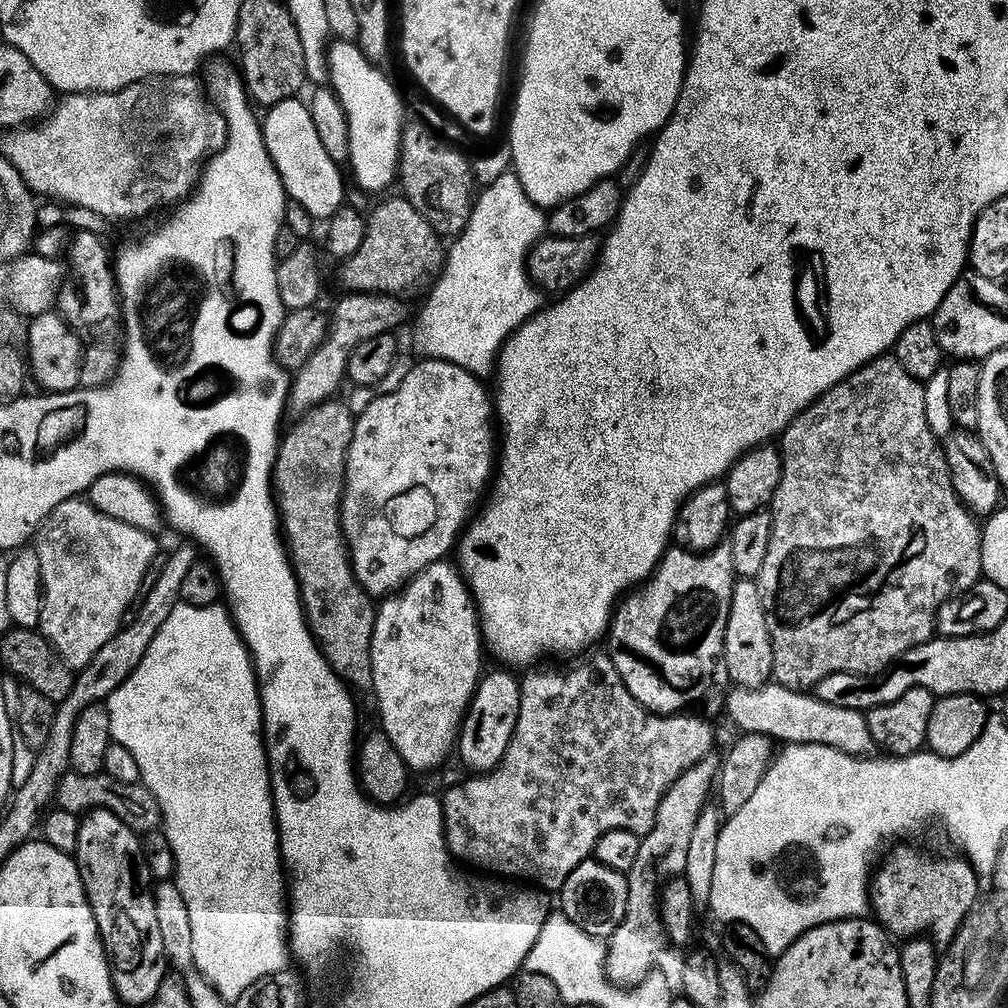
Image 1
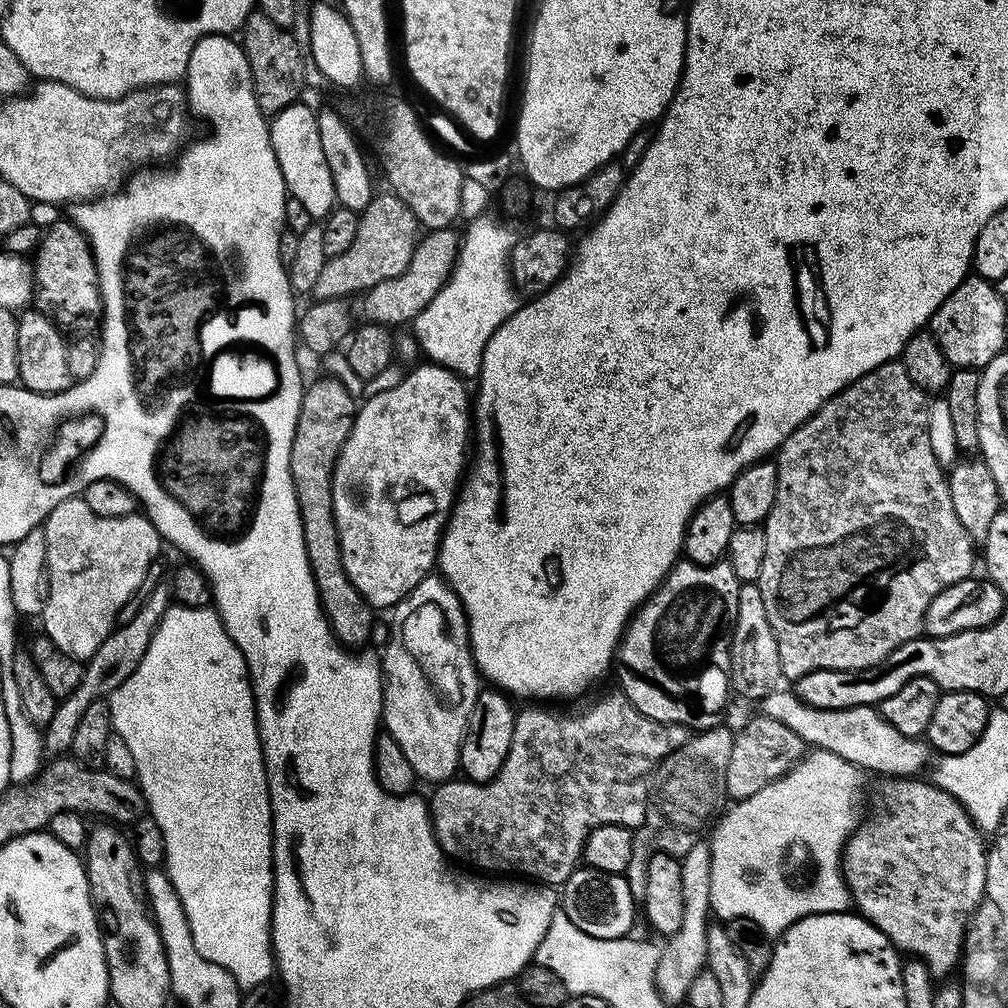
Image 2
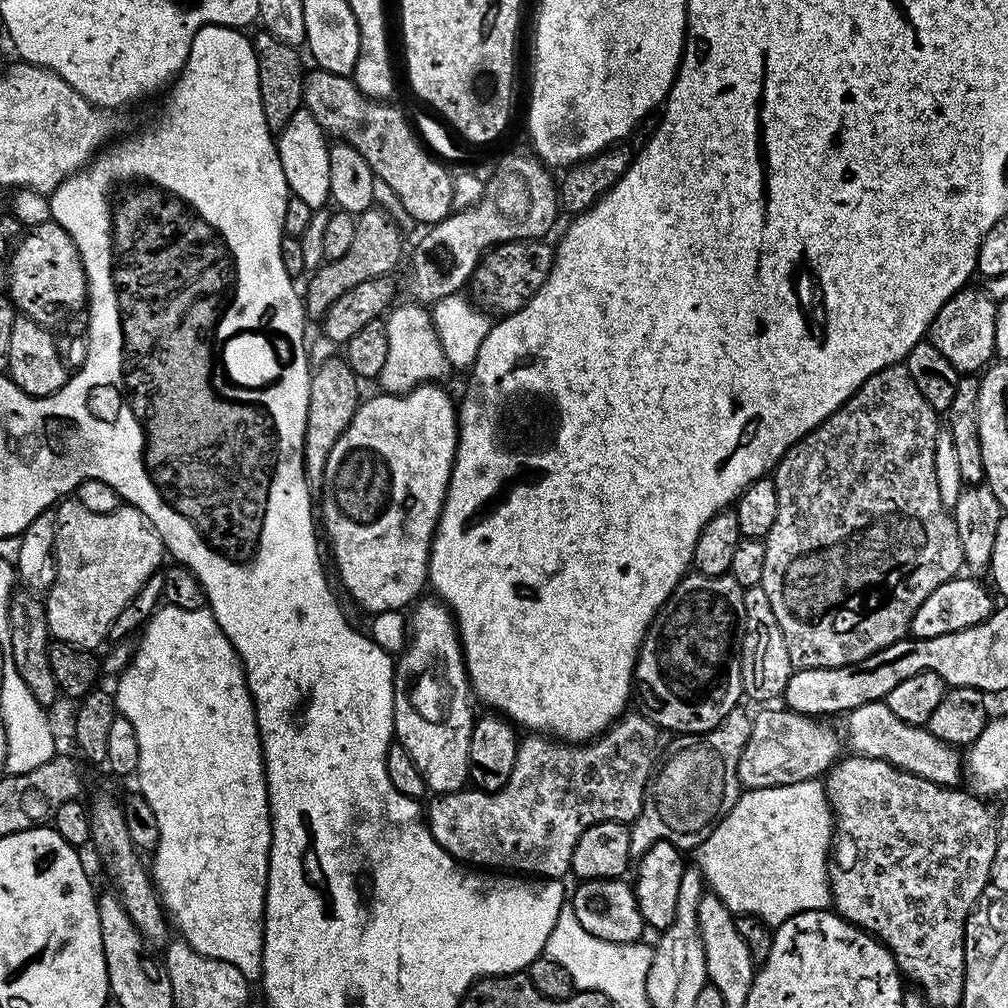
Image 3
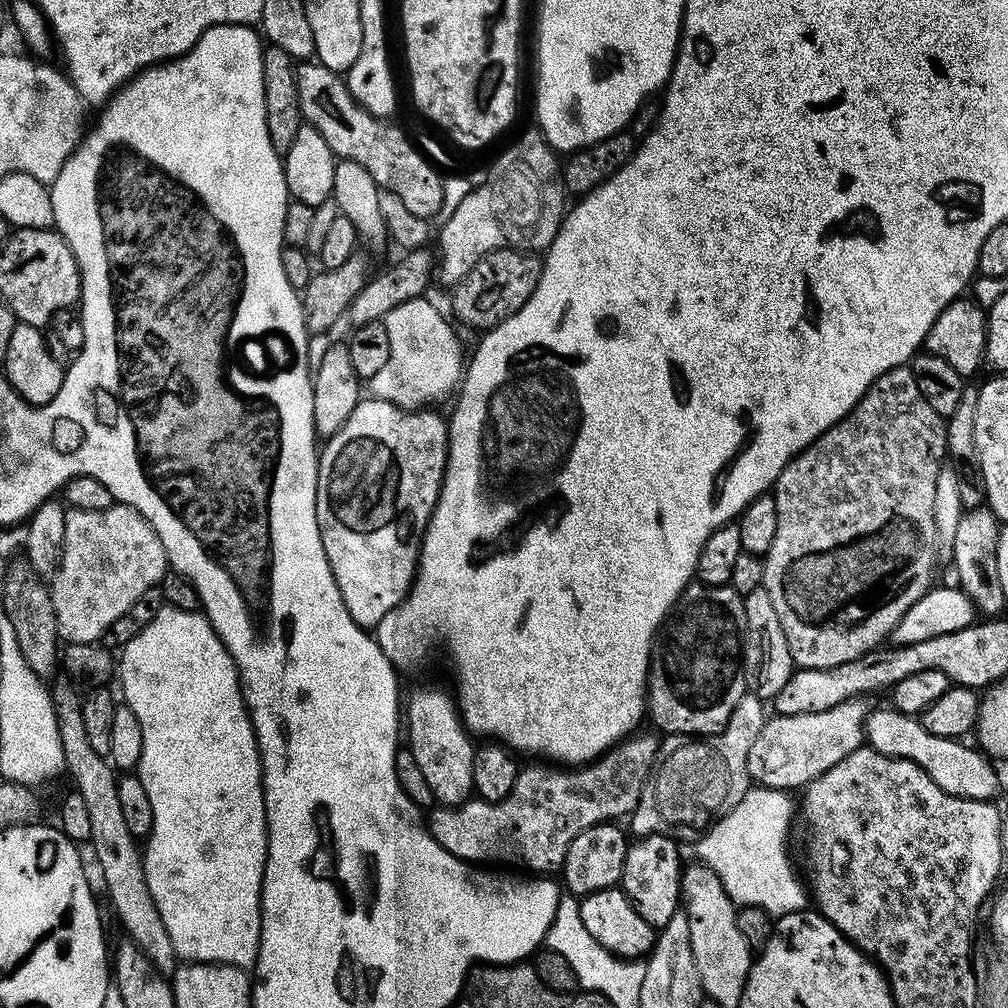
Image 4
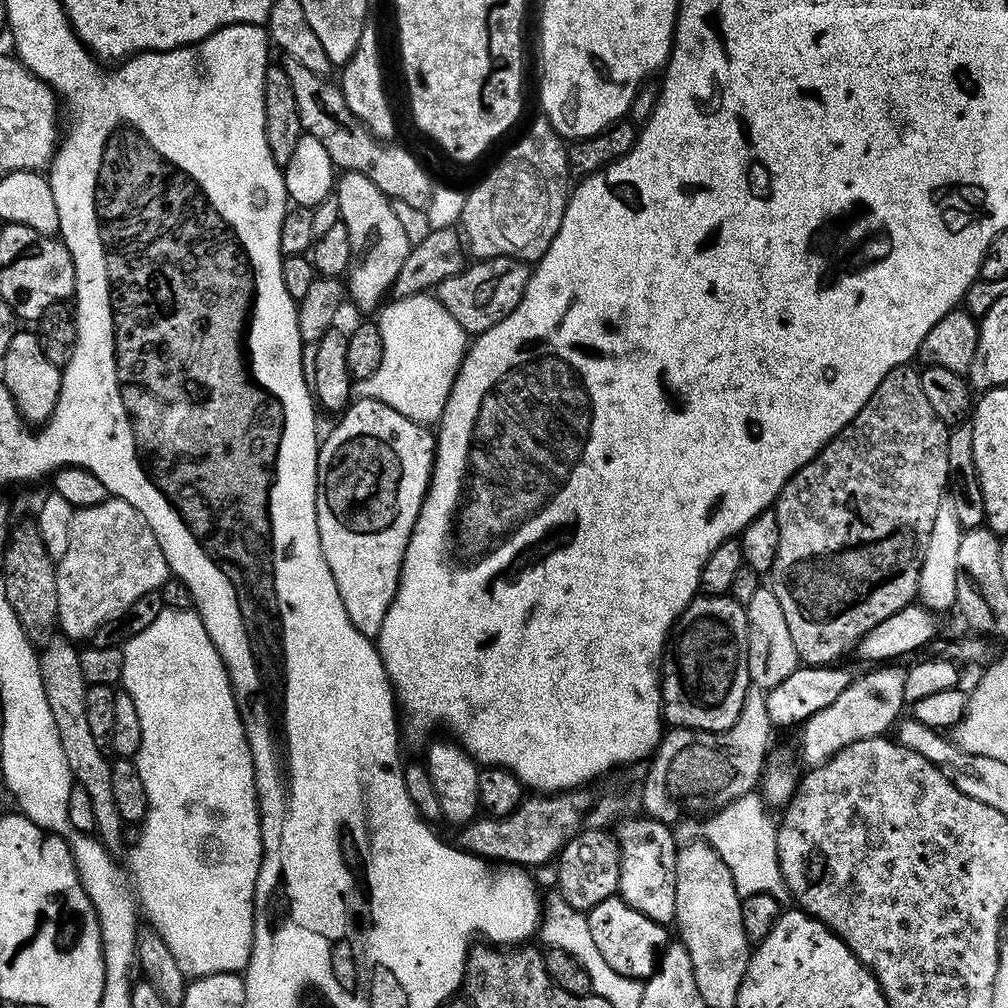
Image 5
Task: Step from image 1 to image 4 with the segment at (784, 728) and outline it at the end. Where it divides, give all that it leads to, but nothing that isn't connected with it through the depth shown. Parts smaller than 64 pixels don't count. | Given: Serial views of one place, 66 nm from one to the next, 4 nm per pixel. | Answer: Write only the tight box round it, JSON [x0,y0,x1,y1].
[866,706,996,800]

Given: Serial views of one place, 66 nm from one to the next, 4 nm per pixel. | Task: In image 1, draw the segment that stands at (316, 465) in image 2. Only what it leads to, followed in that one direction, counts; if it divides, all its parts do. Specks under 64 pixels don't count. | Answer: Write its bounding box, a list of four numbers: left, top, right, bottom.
[274,398,376,689]

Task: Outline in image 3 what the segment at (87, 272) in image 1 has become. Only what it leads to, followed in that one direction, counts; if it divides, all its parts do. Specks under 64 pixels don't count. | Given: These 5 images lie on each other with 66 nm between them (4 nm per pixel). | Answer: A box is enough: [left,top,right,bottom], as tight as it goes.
[6,219,88,325]

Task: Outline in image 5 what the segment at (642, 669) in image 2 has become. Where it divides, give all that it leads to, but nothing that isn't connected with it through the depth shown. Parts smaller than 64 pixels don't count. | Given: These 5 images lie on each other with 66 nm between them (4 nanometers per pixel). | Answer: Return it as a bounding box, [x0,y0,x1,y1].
[660,594,750,732]

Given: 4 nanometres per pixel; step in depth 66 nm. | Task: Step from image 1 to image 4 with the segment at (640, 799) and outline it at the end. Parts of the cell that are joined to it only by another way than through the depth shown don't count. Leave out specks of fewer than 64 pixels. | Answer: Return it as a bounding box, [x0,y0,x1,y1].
[426,732,660,874]

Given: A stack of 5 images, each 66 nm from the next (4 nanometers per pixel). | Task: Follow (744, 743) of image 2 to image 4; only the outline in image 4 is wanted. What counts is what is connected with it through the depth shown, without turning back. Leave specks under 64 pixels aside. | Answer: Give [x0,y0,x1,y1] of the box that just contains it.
[749,698,870,789]

